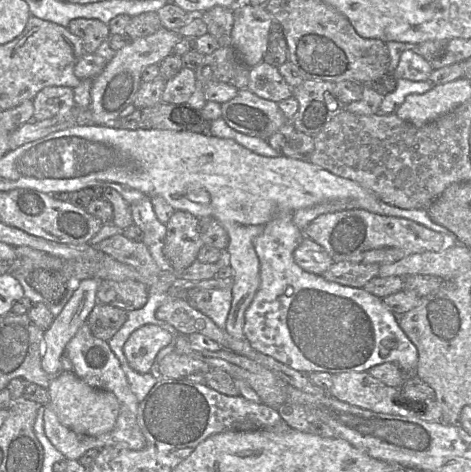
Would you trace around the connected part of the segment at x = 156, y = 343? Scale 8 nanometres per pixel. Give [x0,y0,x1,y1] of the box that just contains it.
[124,324,172,373]

